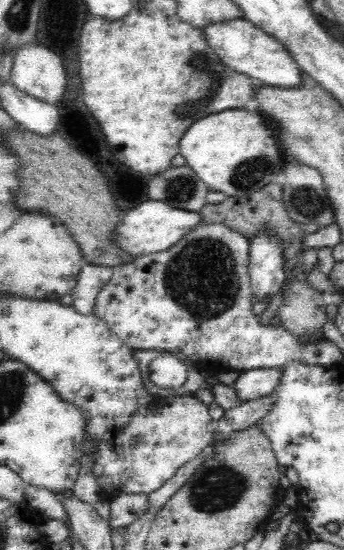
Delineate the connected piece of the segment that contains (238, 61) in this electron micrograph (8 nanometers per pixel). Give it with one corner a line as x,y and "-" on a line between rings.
240,18
208,23
208,26
202,29
208,46
214,50
226,67
248,76
251,80
260,80
268,86
280,86
284,89
300,86
302,70
297,62
290,57
282,43
249,20

